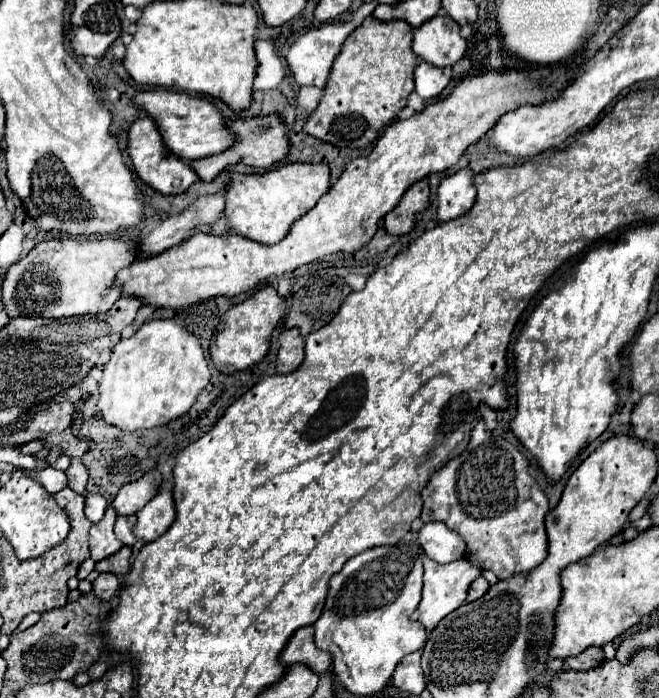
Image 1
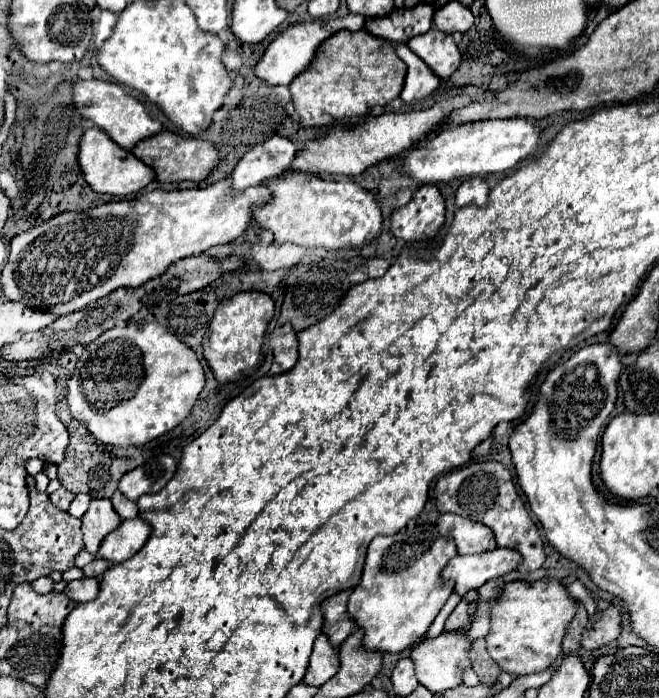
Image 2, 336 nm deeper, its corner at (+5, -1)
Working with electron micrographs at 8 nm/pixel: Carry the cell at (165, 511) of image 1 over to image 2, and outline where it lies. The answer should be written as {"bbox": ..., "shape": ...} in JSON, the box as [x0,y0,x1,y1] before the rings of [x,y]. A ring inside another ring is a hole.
{"bbox":[97,517,151,563],"shape":[[[141,517],[123,521],[115,531],[111,531],[103,539],[97,557],[109,559],[113,563],[121,563],[121,561],[133,557],[145,545],[149,535],[151,535],[151,525],[147,521],[143,521]]]}

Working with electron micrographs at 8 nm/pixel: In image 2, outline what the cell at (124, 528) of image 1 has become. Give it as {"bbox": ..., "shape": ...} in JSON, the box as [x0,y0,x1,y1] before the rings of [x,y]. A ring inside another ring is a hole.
{"bbox":[111,491,139,519],"shape":[[[115,491],[113,497],[111,497],[111,501],[113,501],[113,509],[117,511],[117,515],[119,515],[121,519],[133,519],[133,517],[139,515],[137,505],[135,505],[133,501],[125,499],[125,495],[123,495],[121,491]]]}

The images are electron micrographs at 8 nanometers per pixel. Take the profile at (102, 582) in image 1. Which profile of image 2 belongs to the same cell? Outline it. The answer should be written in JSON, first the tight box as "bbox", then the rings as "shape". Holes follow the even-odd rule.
{"bbox":[65,577,99,603],"shape":[[[83,577],[79,581],[71,581],[65,589],[65,595],[69,595],[77,603],[93,601],[99,593],[99,581],[95,577]]]}

